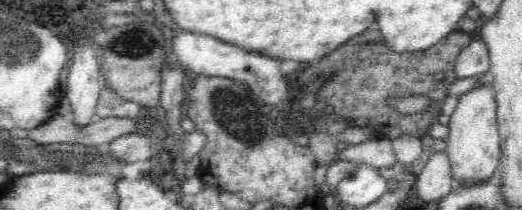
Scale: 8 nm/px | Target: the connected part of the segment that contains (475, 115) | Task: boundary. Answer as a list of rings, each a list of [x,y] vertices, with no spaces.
[[[478,75],[471,90],[457,98],[457,104],[448,123],[446,153],[448,154],[455,184],[488,182],[496,177],[501,160],[501,139],[497,122],[497,101],[492,79]]]

